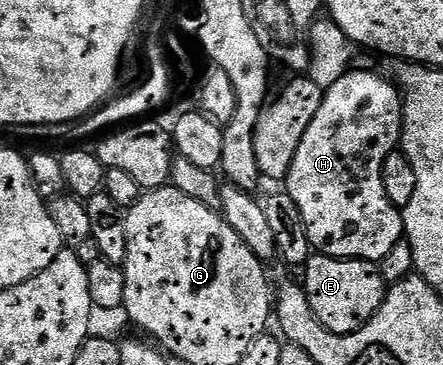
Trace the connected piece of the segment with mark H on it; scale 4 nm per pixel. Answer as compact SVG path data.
M351 68L336 84L325 87L320 112L308 124L308 132L304 132L300 148L296 148L296 160L292 160L292 168L285 176L285 193L296 200L300 216L304 216L311 247L329 258L358 258L378 264L397 248L398 241L403 241L402 210L388 200L382 179L384 160L399 149L402 141L404 98L399 87L391 79L390 82L370 70Z

